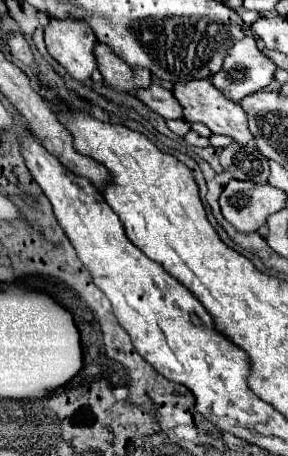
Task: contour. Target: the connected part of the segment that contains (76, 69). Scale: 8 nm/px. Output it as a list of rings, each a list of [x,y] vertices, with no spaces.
[[[49,17],[49,25],[45,27],[45,43],[47,43],[47,51],[49,55],[59,61],[67,73],[79,81],[89,81],[93,69],[97,67],[95,55],[93,55],[93,47],[97,43],[97,37],[93,35],[93,31],[89,31],[89,25],[85,21],[77,23],[75,19],[53,19]]]

